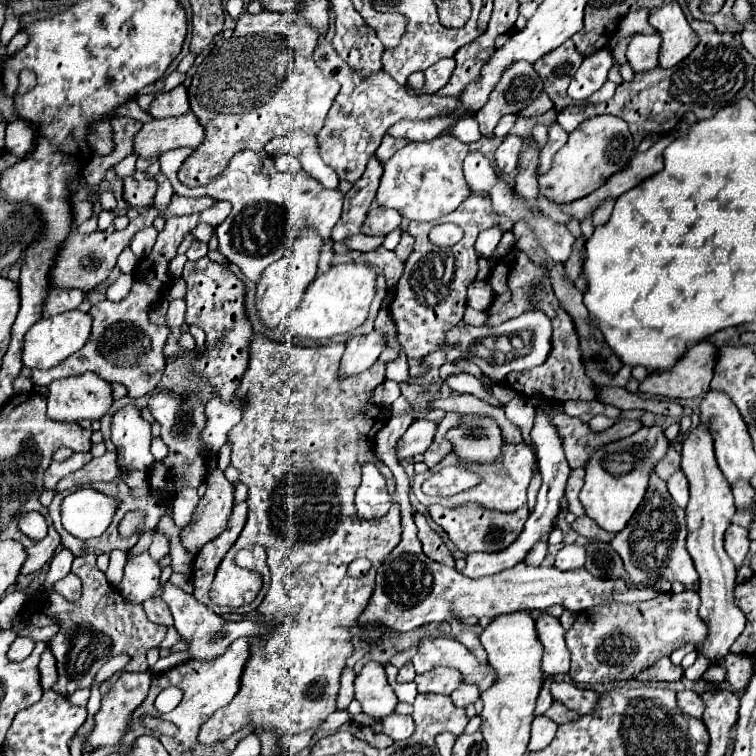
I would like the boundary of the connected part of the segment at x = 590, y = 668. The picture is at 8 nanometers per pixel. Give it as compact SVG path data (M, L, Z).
M684 591L680 595L662 593L650 601L632 603L632 605L604 603L586 609L584 613L578 613L574 627L566 633L566 645L572 653L572 665L568 675L572 677L574 683L618 683L636 677L638 673L654 665L660 657L670 657L672 651L684 647L686 643L692 643L698 649L708 635L708 625L704 625L704 619L700 619L698 607L700 607L698 593Z

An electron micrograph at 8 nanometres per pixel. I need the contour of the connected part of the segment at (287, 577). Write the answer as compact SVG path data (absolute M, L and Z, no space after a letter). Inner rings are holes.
M258 335L254 341L252 341L252 347L250 347L250 367L248 371L244 373L244 379L242 379L242 385L238 389L238 395L244 395L246 397L246 407L244 407L244 415L242 415L242 421L228 433L228 439L232 441L232 465L236 465L236 469L240 471L240 481L248 485L248 521L246 521L246 527L244 531L240 533L238 541L232 545L232 549L226 553L224 561L222 561L217 569L214 581L210 589L210 598L219 606L229 606L238 608L239 606L249 604L258 595L262 587L261 576L254 572L244 568L241 568L234 563L234 557L240 549L248 547L248 545L262 545L266 549L266 555L268 555L268 567L270 567L270 575L272 575L272 583L270 583L270 589L264 597L264 601L260 603L258 611L266 617L266 621L276 621L280 623L276 631L268 633L268 635L260 635L262 639L262 645L254 649L250 661L246 663L246 669L242 673L242 683L240 683L240 691L238 695L232 699L232 703L228 703L224 709L216 711L206 723L204 723L204 733L210 741L222 741L226 737L230 737L232 733L240 731L242 727L250 725L256 733L264 733L264 731L270 731L278 737L284 737L284 735L292 735L292 733L302 733L302 731L314 731L318 729L324 719L336 711L336 695L338 695L338 689L340 689L340 673L346 665L346 657L350 657L352 653L352 635L348 633L348 627L356 625L356 619L358 615L362 613L364 605L368 603L372 591L374 591L374 577L376 577L376 569L384 563L384 559L388 557L388 553L398 545L400 541L400 505L392 503L390 511L380 517L380 519L372 519L372 521L364 521L364 519L358 519L356 517L356 507L354 507L354 493L360 485L360 479L362 479L362 465L366 461L372 461L374 465L378 465L380 473L384 475L386 483L388 483L388 491L394 493L396 491L396 479L392 477L392 471L374 457L374 437L376 433L384 427L384 423L388 421L388 413L382 411L378 405L372 405L368 403L368 397L372 393L372 389L376 385L380 385L384 381L384 363L376 363L376 367L368 369L366 373L360 373L360 375L354 375L354 377L346 377L346 379L338 379L338 363L340 363L340 357L344 353L344 343L332 343L332 345L324 345L324 347L298 347L298 345L286 345L286 343L274 343L262 335ZM358 557L368 557L372 561L372 569L368 571L366 577L360 577L360 579L354 579L354 577L348 577L346 569L348 565L358 559Z

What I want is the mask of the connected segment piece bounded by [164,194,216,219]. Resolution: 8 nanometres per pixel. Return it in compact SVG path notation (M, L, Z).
M174 194L164 213L164 218L201 212L204 209L210 209L214 203L216 203L216 199L210 199L210 197L184 197Z

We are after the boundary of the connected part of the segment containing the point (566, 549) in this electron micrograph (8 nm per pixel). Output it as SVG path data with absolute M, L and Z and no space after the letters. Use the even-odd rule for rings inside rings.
M564 545L556 555L556 567L562 571L578 569L586 561L586 551L580 545Z

